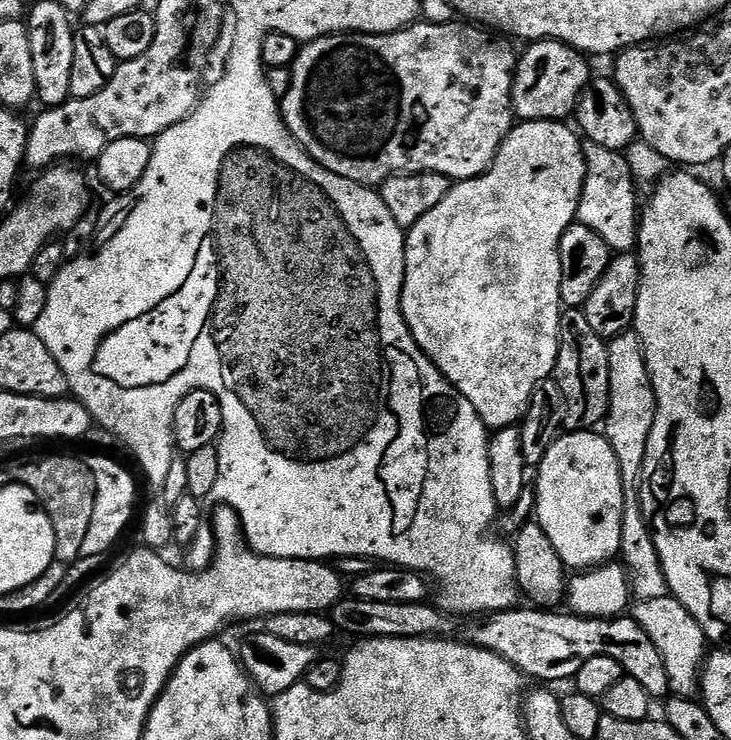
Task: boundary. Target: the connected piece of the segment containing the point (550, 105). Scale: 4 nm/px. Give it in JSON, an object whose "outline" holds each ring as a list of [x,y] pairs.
{"outline":[[[538,40],[528,53],[519,57],[512,87],[512,106],[521,121],[554,120],[564,122],[576,111],[576,103],[590,83],[585,53],[577,52],[560,40]]]}

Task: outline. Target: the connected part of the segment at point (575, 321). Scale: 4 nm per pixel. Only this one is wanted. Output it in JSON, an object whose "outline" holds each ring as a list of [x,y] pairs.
{"outline":[[[578,308],[560,313],[560,349],[554,379],[566,405],[566,424],[572,430],[592,430],[603,425],[610,402],[610,358],[605,340],[594,334],[586,314]]]}

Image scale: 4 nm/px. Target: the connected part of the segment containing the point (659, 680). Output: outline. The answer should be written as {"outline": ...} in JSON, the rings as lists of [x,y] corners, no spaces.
{"outline":[[[520,607],[493,612],[483,619],[469,619],[472,621],[468,624],[467,643],[491,648],[503,660],[509,660],[519,672],[527,674],[531,679],[533,676],[536,680],[571,681],[578,670],[582,670],[582,662],[586,658],[614,658],[614,662],[622,666],[626,676],[642,682],[646,694],[650,694],[653,701],[663,701],[669,695],[670,674],[666,674],[666,662],[658,646],[650,642],[650,634],[646,634],[646,630],[634,618],[622,615],[606,620],[593,620],[590,616],[559,616],[559,611],[556,610]]]}

